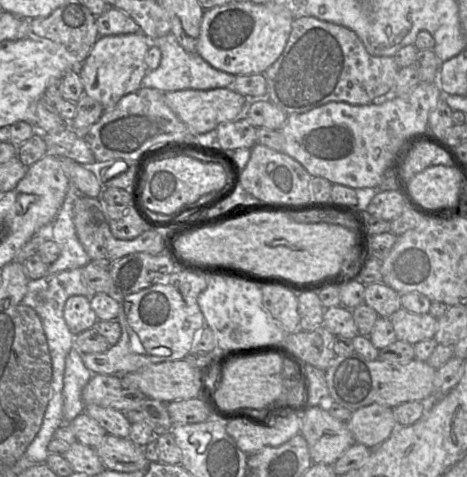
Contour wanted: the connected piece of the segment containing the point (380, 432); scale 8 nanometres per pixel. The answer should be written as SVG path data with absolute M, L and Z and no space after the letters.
M371 404L353 411L346 426L355 443L374 449L383 443L398 425L392 408Z

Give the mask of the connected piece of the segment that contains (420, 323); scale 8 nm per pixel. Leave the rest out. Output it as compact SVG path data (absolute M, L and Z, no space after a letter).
M400 308L389 317L398 340L415 345L434 338L437 319L429 313L415 314Z

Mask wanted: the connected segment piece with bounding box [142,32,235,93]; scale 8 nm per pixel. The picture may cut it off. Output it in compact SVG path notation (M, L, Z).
M171 32L151 41L152 45L156 45L161 50L161 61L155 70L148 71L143 77L142 87L157 89L163 93L186 89L232 88L234 75L217 70L197 53L189 53L184 50Z

